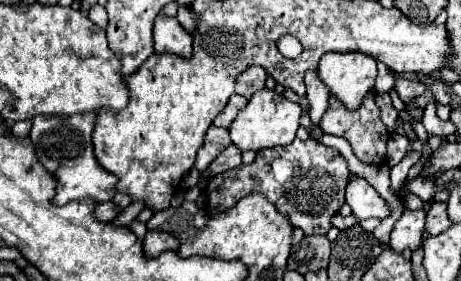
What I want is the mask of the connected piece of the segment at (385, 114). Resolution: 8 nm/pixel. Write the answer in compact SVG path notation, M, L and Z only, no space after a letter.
M376 94L376 102L380 106L384 126L388 128L390 134L394 134L396 128L398 128L398 110L392 106L392 100L390 100L388 94Z

